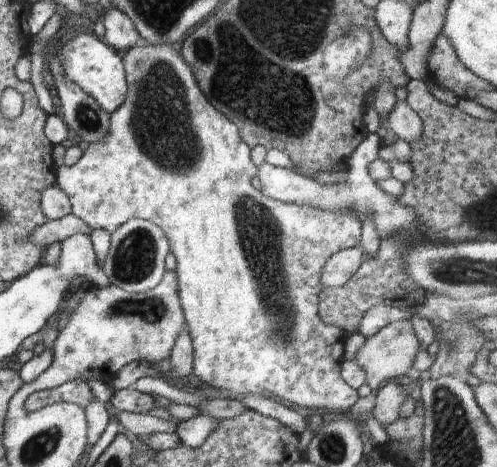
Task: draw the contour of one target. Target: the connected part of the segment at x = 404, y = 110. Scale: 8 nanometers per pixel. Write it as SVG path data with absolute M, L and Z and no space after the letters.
M397 101L394 109L385 119L384 126L391 128L396 136L410 144L417 141L423 130L423 123L418 114L407 104L406 101Z

